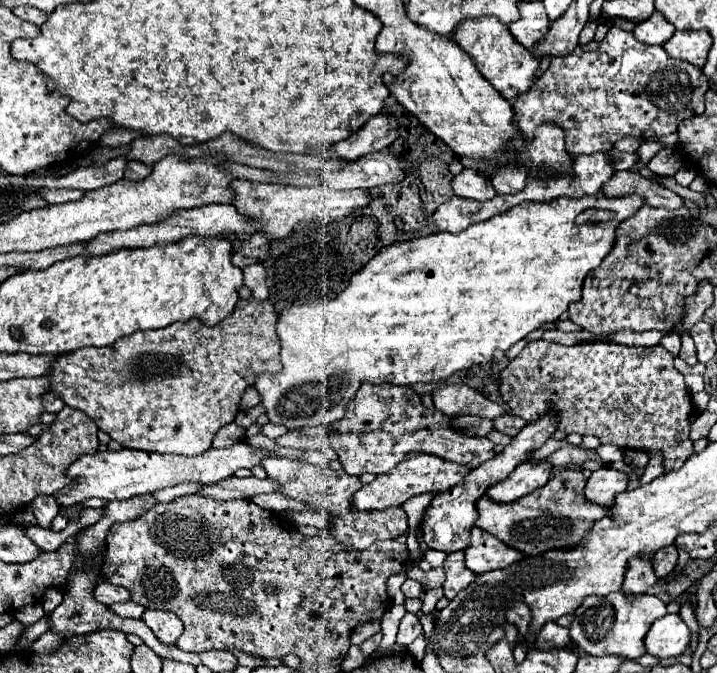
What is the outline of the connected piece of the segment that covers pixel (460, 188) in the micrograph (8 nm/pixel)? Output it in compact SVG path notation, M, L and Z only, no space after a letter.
M465 168L459 176L453 178L453 190L461 198L471 198L471 200L481 200L481 202L497 196L491 184L491 178L471 168Z

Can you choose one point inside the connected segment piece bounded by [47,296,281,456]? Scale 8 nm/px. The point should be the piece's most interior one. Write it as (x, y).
(170, 390)

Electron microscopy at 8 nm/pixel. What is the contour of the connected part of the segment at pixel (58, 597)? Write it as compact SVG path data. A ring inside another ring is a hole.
M47 590L45 594L45 602L43 602L43 608L45 610L55 610L63 600L63 592L57 592L57 590Z

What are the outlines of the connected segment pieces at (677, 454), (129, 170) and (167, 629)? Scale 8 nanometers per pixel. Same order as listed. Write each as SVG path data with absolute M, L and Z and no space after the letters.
M535 340L503 370L499 392L511 414L535 422L547 412L547 402L553 402L559 414L559 430L577 432L581 436L593 434L605 442L621 448L661 452L665 456L665 472L677 470L693 454L689 440L689 416L693 402L689 390L685 392L685 378L673 366L673 356L661 346L621 346L615 342L583 342L575 346L561 346L547 340Z
M131 160L125 168L125 180L133 180L133 182L139 182L143 178L147 178L151 174L151 166L145 166L137 160Z
M145 610L145 624L155 632L155 636L165 644L175 644L183 634L183 622L173 612L165 610Z

